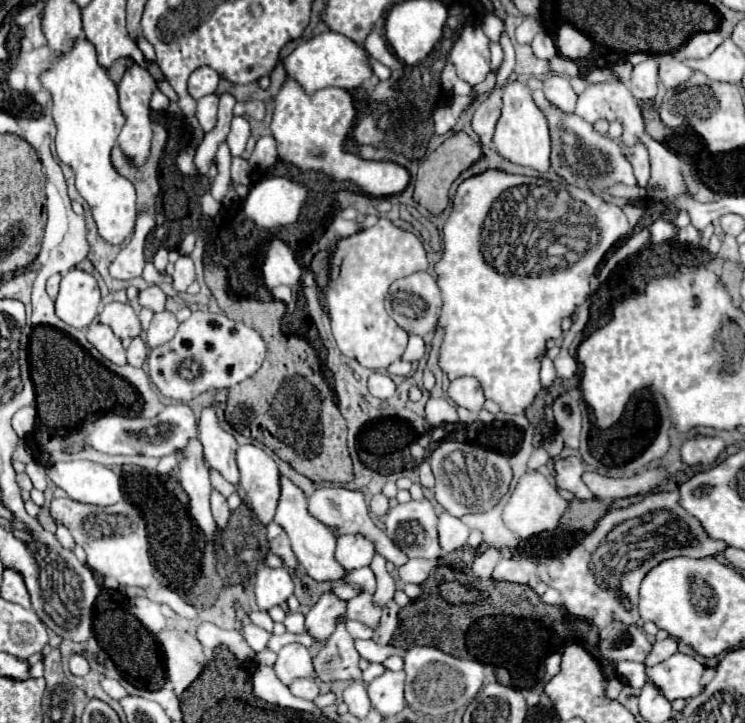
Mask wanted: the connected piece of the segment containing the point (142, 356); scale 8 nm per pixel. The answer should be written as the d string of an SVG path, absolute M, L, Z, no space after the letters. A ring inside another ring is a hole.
M135 337L131 341L131 345L127 347L127 361L131 367L141 367L147 359L147 347L145 343L141 341L141 337Z

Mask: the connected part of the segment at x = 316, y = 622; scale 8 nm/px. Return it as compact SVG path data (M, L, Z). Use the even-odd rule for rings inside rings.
M327 591L313 607L311 611L305 615L305 627L307 627L307 633L315 639L315 641L321 641L325 643L335 625L337 625L337 619L345 613L345 601L337 599L331 591Z

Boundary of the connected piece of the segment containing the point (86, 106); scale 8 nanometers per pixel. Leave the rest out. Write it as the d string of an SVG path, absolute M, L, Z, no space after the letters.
M77 39L75 47L67 55L59 55L41 75L41 83L53 95L57 157L73 169L75 187L87 201L101 239L109 245L121 245L133 231L137 203L133 183L119 175L111 161L111 149L125 125L125 115L117 101L117 87L109 79L107 71L97 63L95 49L87 39Z

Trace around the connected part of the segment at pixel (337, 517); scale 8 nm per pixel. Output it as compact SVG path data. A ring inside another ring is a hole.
M317 487L311 497L307 499L309 503L309 513L321 521L323 525L335 529L339 535L343 533L365 533L365 537L373 537L375 543L381 543L383 545L383 557L387 561L391 561L395 567L401 567L407 563L407 555L381 531L375 527L375 523L371 521L369 517L369 509L367 509L367 503L365 503L365 495L361 491L351 491L351 489L345 489L345 487Z

